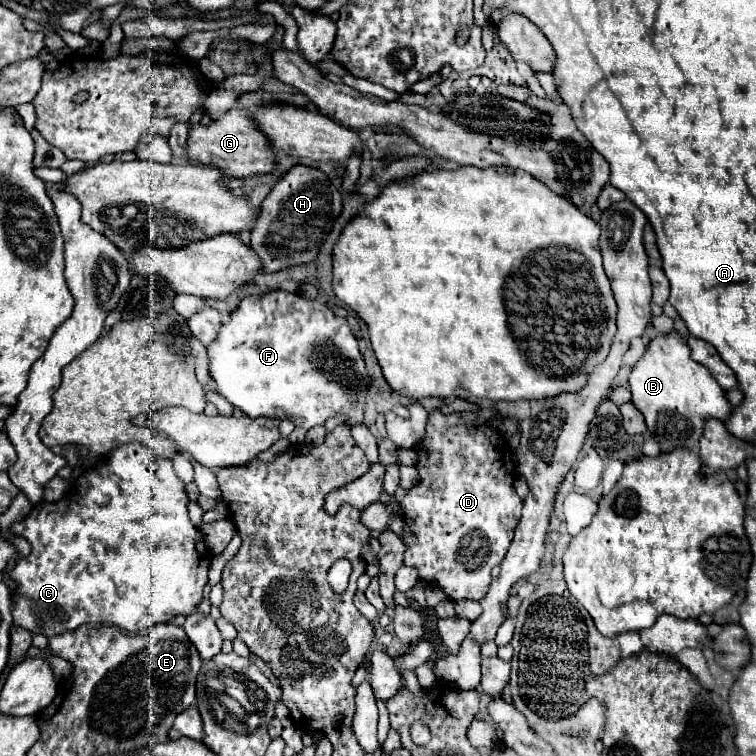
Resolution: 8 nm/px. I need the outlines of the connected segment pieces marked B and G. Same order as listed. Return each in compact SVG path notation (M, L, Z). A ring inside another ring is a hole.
M675 331L659 333L649 341L643 357L631 369L629 385L633 393L631 403L643 413L647 431L661 445L661 451L673 451L677 447L697 451L705 421L709 417L725 421L731 413L725 391L703 365L691 359L687 339Z
M229 109L217 121L209 125L191 125L187 137L187 159L203 165L217 167L225 179L231 177L253 177L257 173L269 173L275 167L275 155L267 137L253 125L251 113L247 109Z

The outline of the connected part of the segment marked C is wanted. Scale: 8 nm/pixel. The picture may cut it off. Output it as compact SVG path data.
M139 443L121 445L121 447L113 449L101 463L91 467L85 475L81 475L71 493L67 493L63 499L59 499L55 503L41 501L39 505L35 505L31 509L31 513L23 521L17 521L11 525L13 533L25 537L31 543L31 553L27 557L19 559L11 571L7 571L7 575L17 583L17 589L11 589L13 625L19 625L31 633L39 633L45 637L61 635L61 633L73 631L81 625L87 625L87 623L117 625L129 633L139 633L139 629L147 629L155 623L171 623L175 619L175 615L189 615L195 611L195 605L201 603L201 599L203 599L203 587L207 585L207 569L211 563L211 555L205 549L203 535L199 533L199 529L191 523L191 519L187 515L189 497L185 493L185 485L177 479L177 475L173 471L171 459L155 457L149 453L149 449L145 445L139 445Z

